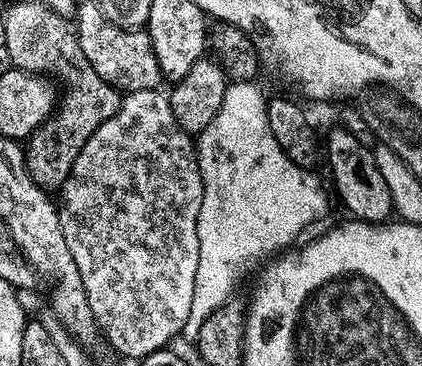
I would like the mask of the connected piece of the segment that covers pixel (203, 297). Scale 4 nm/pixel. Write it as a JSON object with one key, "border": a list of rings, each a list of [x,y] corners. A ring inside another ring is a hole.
{"border":[[[250,80],[228,83],[225,98],[221,98],[221,110],[217,110],[217,118],[213,118],[213,122],[209,122],[209,126],[205,126],[205,130],[197,136],[203,197],[201,210],[197,214],[199,257],[188,321],[195,326],[193,330],[198,332],[201,322],[209,318],[213,310],[232,299],[234,292],[231,291],[235,283],[249,266],[258,265],[268,256],[290,249],[300,239],[298,236],[327,212],[327,192],[322,182],[315,176],[307,176],[311,175],[308,169],[297,166],[297,162],[293,162],[289,154],[281,150],[267,117],[268,97],[263,96],[257,85]]]}

